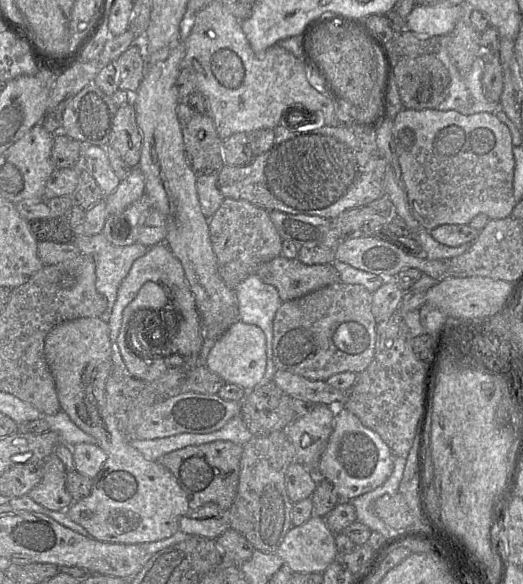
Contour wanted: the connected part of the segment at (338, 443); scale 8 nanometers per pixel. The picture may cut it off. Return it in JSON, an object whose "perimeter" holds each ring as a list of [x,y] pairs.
{"perimeter":[[[340,407],[334,413],[333,431],[320,457],[317,478],[329,481],[341,501],[352,501],[387,480],[393,470],[393,458],[394,454],[376,432],[365,427],[353,413]]]}

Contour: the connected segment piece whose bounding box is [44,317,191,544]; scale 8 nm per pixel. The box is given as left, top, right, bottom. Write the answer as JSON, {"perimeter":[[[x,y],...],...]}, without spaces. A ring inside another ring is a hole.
{"perimeter":[[[84,317],[64,321],[55,326],[45,338],[45,358],[54,377],[56,391],[63,410],[82,430],[91,435],[107,454],[107,460],[98,475],[92,479],[89,496],[65,510],[72,521],[84,527],[88,534],[102,542],[144,544],[171,537],[179,531],[181,518],[189,513],[188,498],[174,475],[157,461],[147,460],[129,442],[123,431],[123,418],[110,411],[106,397],[106,381],[112,370],[112,347],[109,325],[100,317]]]}

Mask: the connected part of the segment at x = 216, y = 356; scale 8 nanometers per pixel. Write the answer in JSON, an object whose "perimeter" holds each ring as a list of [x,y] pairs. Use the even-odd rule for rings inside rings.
{"perimeter":[[[237,321],[214,341],[206,358],[206,366],[226,383],[236,384],[249,391],[263,382],[266,361],[264,332],[255,325]]]}

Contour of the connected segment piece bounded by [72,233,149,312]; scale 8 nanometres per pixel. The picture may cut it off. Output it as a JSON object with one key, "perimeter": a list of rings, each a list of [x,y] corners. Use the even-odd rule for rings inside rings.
{"perimeter":[[[76,234],[72,243],[81,253],[94,259],[96,266],[96,289],[107,300],[110,312],[117,298],[120,284],[127,276],[133,262],[146,254],[149,247],[134,243],[126,246],[111,244],[102,234]]]}

